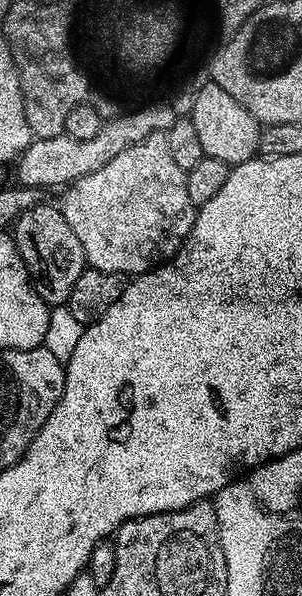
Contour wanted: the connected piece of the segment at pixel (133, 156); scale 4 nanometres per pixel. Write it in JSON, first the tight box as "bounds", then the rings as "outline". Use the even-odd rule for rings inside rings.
{"bounds":[60,132,196,278],"outline":[[[154,132],[139,144],[128,146],[124,154],[116,154],[116,158],[112,158],[108,166],[100,166],[96,174],[84,174],[84,178],[69,185],[61,193],[60,207],[68,226],[72,226],[72,234],[80,238],[87,265],[134,278],[173,260],[192,230],[196,215],[196,206],[192,198],[188,198],[186,174],[172,158],[166,133]]]}

